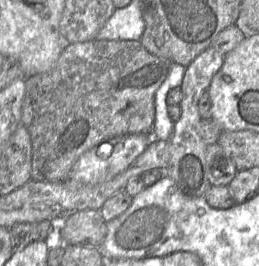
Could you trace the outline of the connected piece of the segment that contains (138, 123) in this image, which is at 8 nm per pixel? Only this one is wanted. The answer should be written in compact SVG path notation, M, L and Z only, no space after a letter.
M89 40L69 44L60 54L55 66L48 72L25 78L25 96L22 105L21 123L28 129L32 141L32 180L62 182L70 178L72 168L79 157L91 148L120 136L131 133L150 133L155 119L154 96L168 76L171 61L151 54L139 40Z

